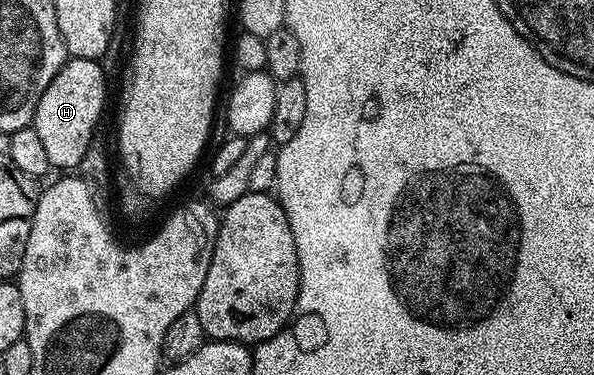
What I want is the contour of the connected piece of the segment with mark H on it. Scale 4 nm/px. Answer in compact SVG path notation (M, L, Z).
M68 58L57 77L49 81L45 93L41 93L41 101L37 101L33 126L37 137L41 137L52 168L78 168L81 157L85 157L85 149L89 149L97 137L95 126L107 103L107 75L103 65L93 59Z

